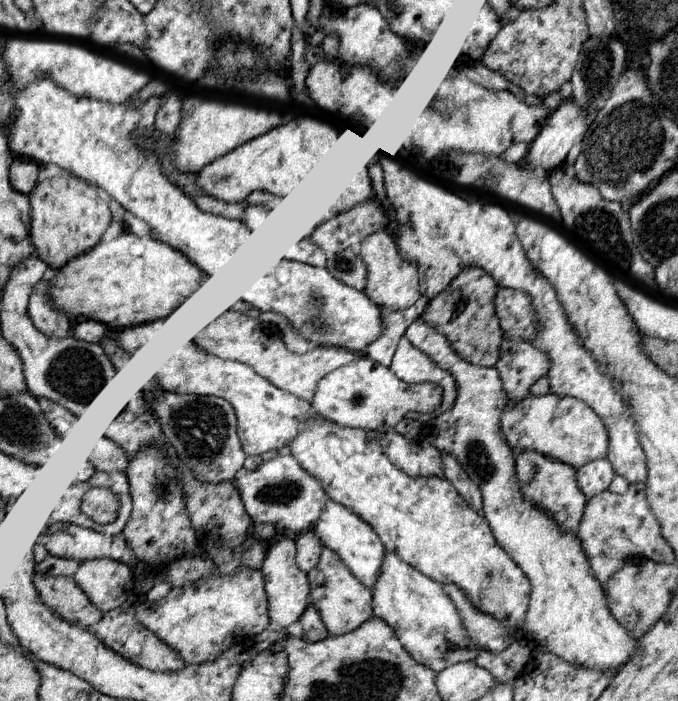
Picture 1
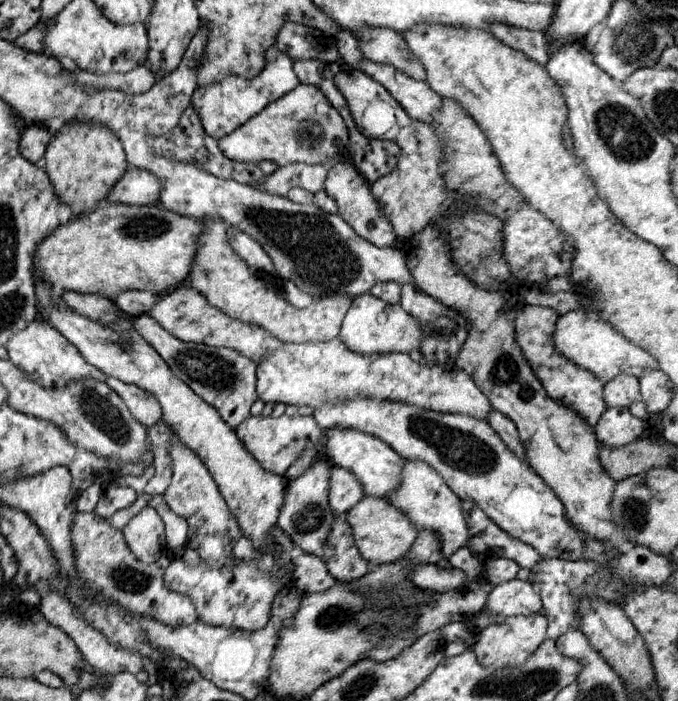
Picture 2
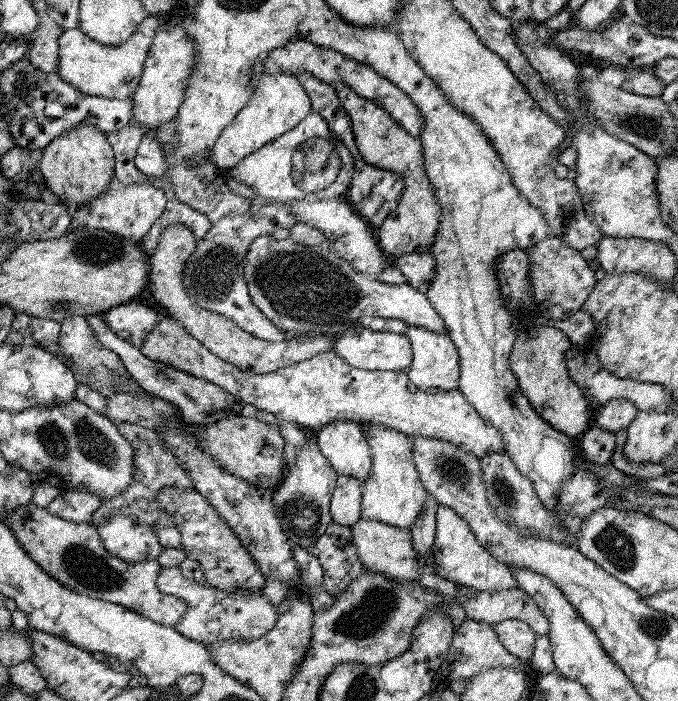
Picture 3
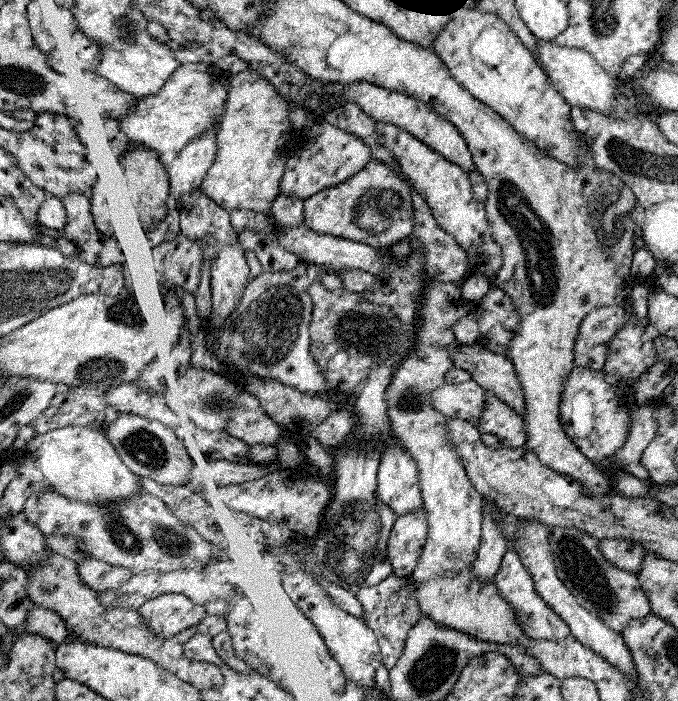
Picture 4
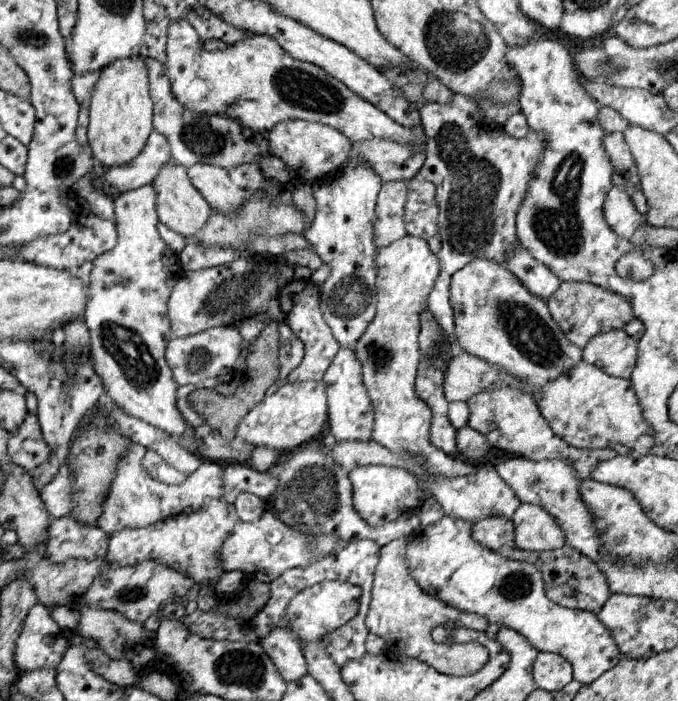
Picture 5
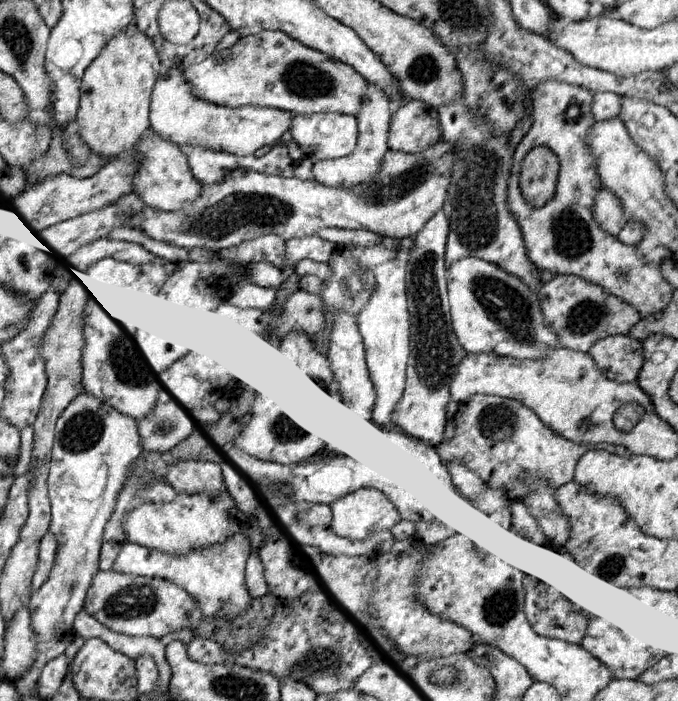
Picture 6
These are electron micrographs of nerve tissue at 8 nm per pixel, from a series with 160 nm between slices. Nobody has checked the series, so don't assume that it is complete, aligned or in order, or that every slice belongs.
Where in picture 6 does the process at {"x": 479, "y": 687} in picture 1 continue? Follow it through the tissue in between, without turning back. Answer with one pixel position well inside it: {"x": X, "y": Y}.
{"x": 542, "y": 700}

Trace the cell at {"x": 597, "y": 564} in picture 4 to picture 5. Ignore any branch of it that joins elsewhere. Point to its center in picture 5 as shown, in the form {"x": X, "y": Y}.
{"x": 572, "y": 580}

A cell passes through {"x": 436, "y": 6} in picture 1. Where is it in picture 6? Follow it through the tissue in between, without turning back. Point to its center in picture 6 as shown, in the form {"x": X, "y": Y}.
{"x": 566, "y": 1}

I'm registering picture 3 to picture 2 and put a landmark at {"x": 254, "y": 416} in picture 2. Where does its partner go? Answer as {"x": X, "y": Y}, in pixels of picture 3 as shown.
{"x": 243, "y": 435}

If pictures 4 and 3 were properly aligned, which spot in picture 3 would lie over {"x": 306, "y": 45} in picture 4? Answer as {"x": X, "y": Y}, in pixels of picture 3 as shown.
{"x": 254, "y": 1}

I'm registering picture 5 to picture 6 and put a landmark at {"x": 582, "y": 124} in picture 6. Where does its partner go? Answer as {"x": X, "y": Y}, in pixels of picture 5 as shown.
{"x": 574, "y": 138}

